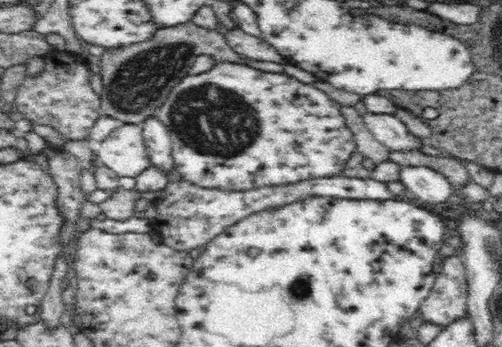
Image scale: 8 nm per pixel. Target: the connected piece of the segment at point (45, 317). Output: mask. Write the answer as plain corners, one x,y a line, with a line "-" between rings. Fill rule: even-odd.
63,254
57,258
57,266
55,266
55,272
51,274
51,284
47,288
47,294
43,298
43,314
41,314
41,320
47,324
47,328
59,328
61,326
61,316
65,312
65,304
63,304
63,298
61,298
61,278
67,274
67,260
63,258

